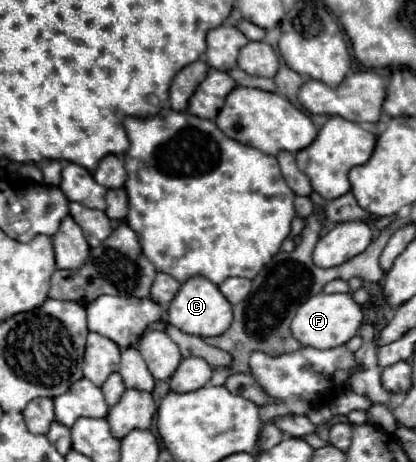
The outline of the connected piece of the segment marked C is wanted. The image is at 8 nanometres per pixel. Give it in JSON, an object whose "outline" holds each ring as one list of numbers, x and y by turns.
{"outline":[[196,276,196,280,186,280,180,286,180,292,168,306,166,322,186,334,194,334,202,338,220,336,232,324,232,306,228,304,228,300,224,300,224,294,218,290,216,284,212,284,210,280,200,280,200,276]]}

